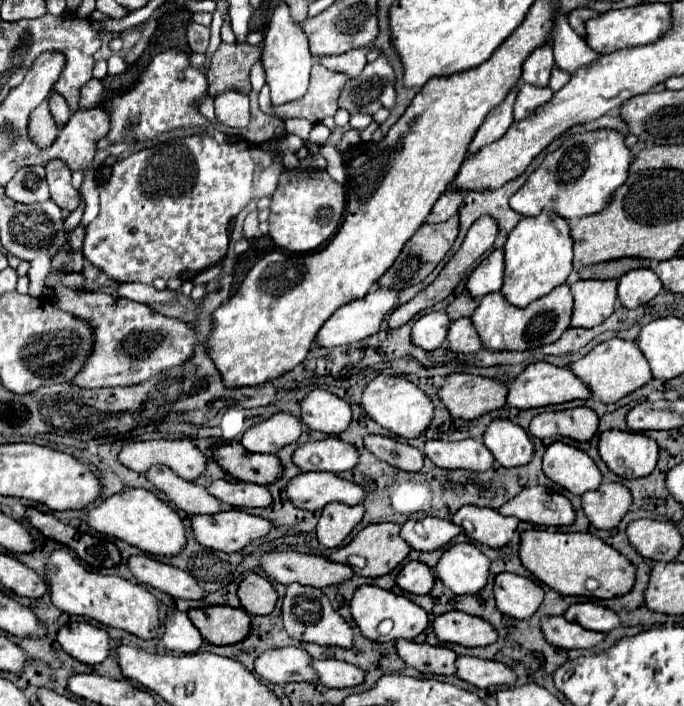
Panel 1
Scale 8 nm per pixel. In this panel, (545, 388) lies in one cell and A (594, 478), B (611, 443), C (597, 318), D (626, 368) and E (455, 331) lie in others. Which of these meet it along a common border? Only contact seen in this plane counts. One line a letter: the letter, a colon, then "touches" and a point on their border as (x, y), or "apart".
A: apart
B: apart
C: apart
D: touches (582, 380)
E: apart

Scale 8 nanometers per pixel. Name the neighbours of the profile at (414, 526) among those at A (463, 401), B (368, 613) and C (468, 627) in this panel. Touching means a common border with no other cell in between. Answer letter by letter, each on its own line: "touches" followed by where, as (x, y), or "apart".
A: apart
B: apart
C: apart

